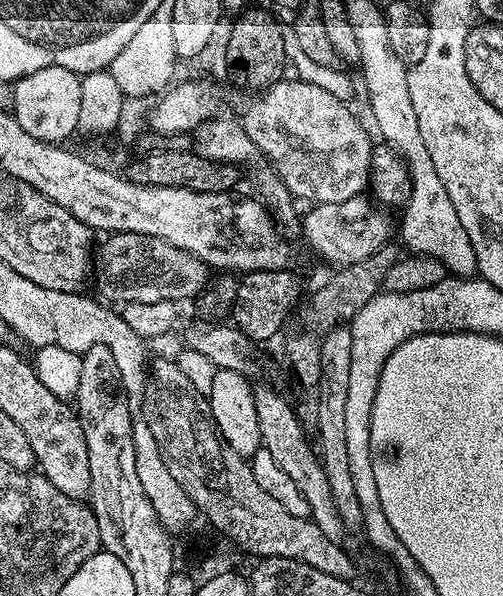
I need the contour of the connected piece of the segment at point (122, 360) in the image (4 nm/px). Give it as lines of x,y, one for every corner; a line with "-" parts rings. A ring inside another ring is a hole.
78,292
66,299
62,315
57,319
57,330
52,333
53,345
78,354
85,353
96,346
109,349
113,354
118,372
129,370
127,378
131,378
131,386
126,390
128,406
133,416
140,415
145,388
147,384
149,385
149,366
143,360
143,348
141,348
143,338
128,327
118,311
104,303
98,301
95,303
82,296
83,294

